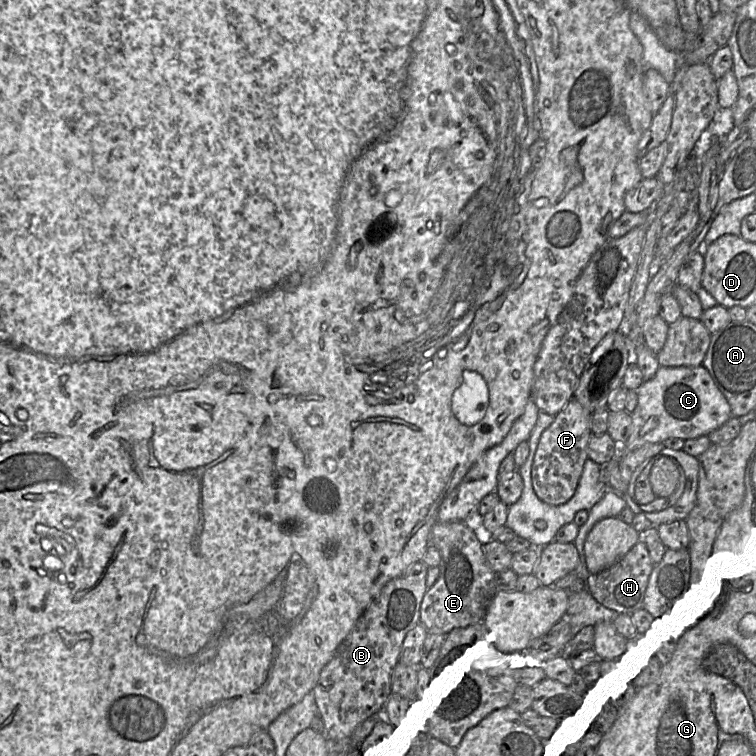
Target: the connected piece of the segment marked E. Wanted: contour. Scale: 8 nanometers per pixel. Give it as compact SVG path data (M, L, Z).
M437 521L429 534L429 546L440 552L440 576L423 598L421 624L429 635L447 635L455 629L485 629L490 605L498 593L498 574L487 563L484 545L464 522Z

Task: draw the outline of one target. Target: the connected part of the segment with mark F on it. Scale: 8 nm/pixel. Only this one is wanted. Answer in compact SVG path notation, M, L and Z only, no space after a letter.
M572 398L542 433L532 465L533 488L538 498L553 506L569 503L576 495L588 459L588 443L592 436L591 413Z

